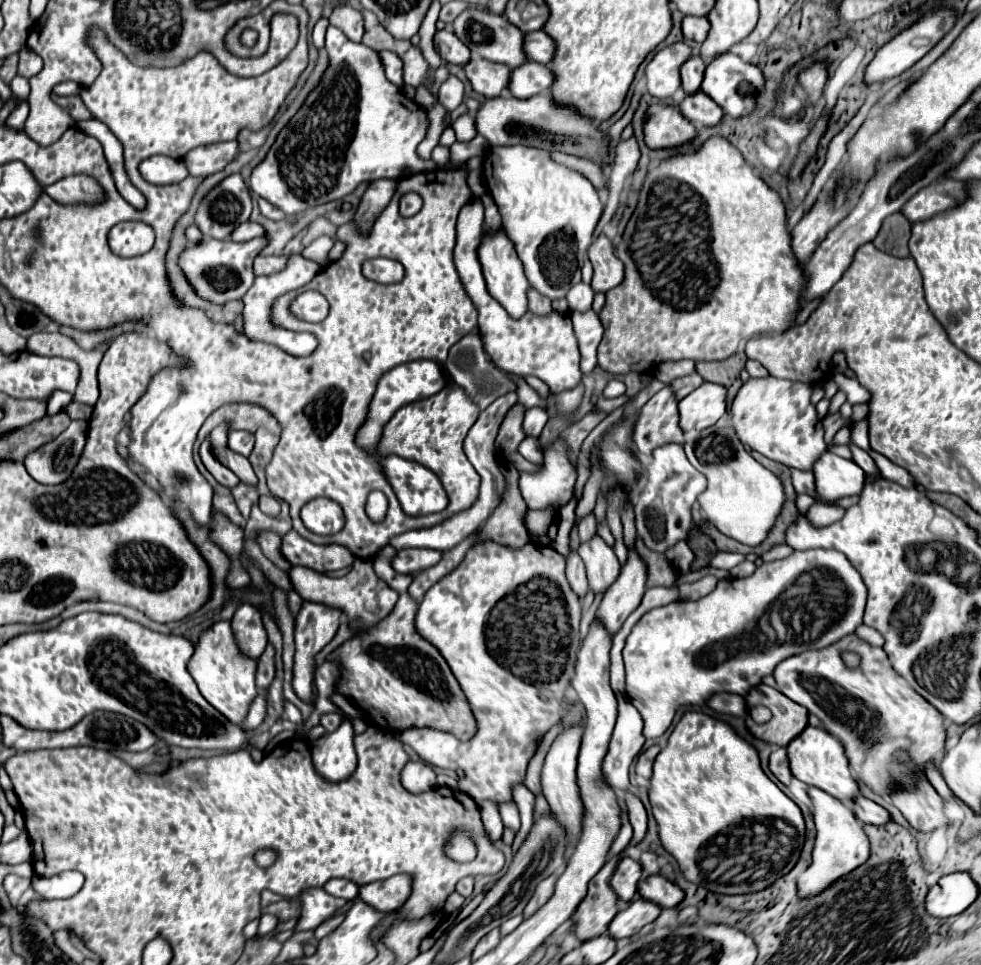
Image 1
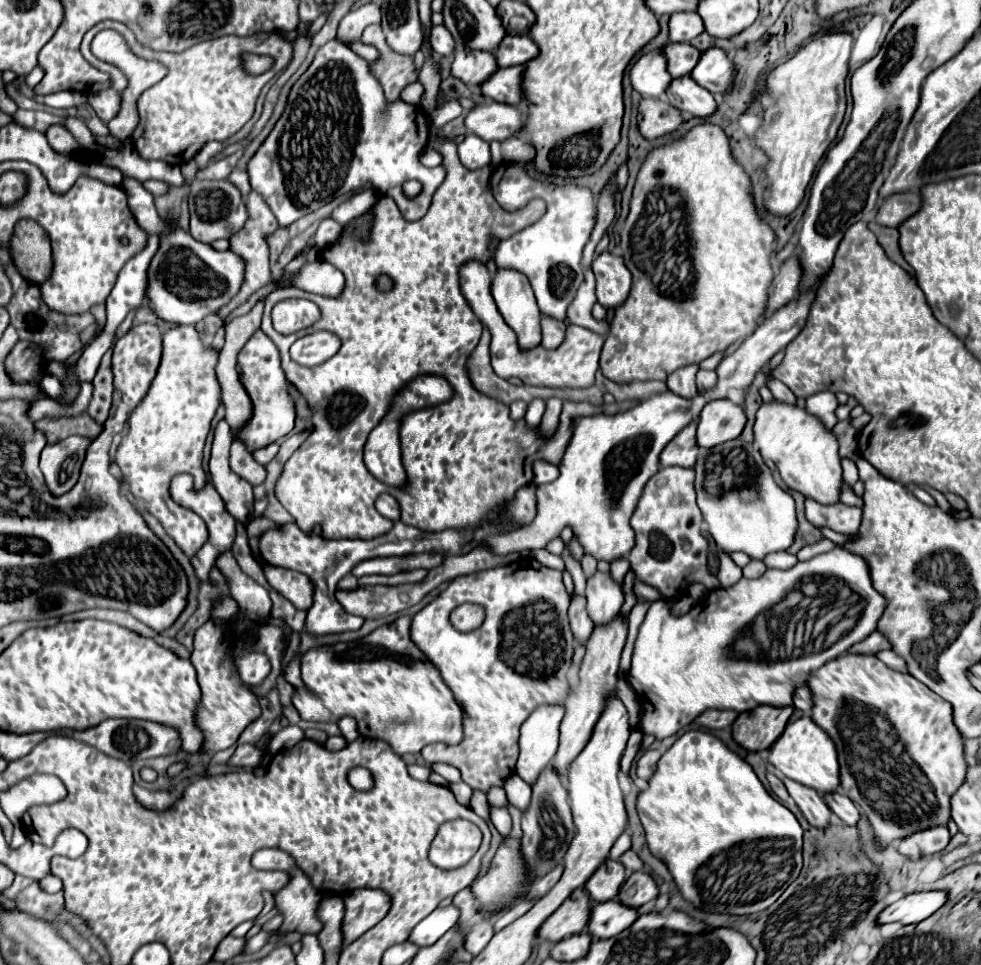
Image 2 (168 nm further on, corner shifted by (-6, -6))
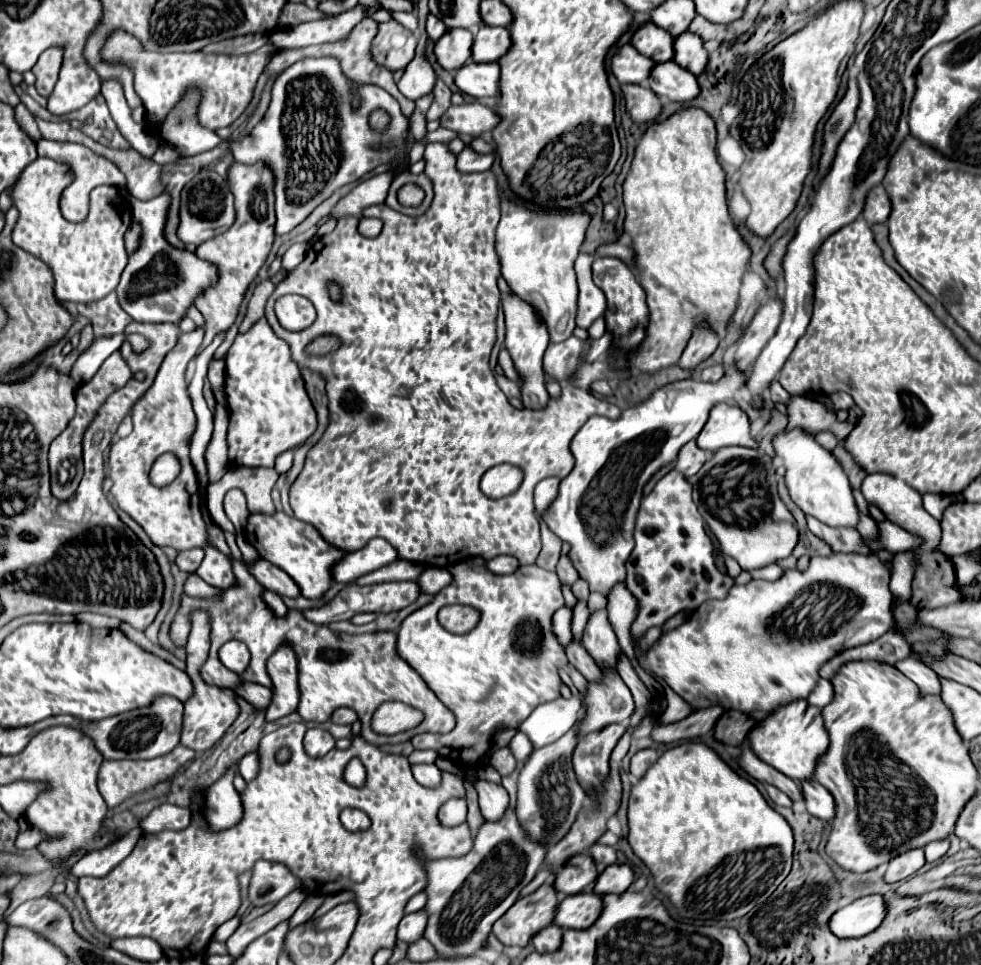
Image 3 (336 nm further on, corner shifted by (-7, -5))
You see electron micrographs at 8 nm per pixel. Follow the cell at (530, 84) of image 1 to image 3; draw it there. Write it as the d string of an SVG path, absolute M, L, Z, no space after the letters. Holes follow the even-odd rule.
M475 64L463 66L455 72L455 84L461 92L473 98L485 96L499 96L499 78L501 70L499 64Z

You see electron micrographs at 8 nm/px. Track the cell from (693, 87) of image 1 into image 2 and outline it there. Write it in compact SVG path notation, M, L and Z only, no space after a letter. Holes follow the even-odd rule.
M666 43L662 51L664 51L664 57L668 59L668 73L672 77L690 75L696 61L700 59L700 51L688 43Z

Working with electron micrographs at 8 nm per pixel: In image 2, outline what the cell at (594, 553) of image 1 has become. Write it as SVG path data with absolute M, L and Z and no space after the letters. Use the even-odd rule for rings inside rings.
M600 573L588 579L586 585L586 599L588 599L588 617L592 619L594 627L608 625L618 613L624 603L624 593L618 583L612 581L610 573Z

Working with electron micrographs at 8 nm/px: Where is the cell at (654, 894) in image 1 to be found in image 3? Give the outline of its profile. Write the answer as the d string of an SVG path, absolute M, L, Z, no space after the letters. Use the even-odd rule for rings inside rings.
M613 864L605 872L601 872L601 878L597 878L593 890L595 894L623 894L629 890L629 886L635 882L635 872L627 864Z

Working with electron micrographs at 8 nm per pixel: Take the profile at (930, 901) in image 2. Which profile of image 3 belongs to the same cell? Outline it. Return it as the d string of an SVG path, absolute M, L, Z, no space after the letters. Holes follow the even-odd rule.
M865 896L835 912L829 928L839 938L861 938L883 924L887 910L889 906L883 896Z

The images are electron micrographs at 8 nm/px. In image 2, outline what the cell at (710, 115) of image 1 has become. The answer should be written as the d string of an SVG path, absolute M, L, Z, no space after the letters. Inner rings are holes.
M690 77L674 79L668 85L666 101L672 107L680 111L688 111L690 115L696 115L696 117L706 117L716 111L714 95L710 91L704 91L704 87L696 85Z

